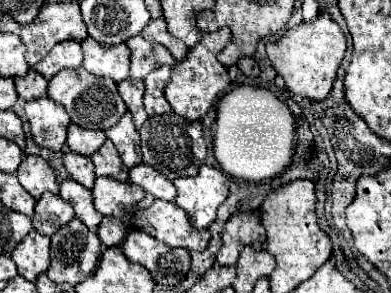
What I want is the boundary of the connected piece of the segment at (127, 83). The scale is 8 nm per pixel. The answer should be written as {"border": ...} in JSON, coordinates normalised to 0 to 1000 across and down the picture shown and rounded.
{"border":[[[327,266],[327,273],[312,273],[312,280],[302,287],[302,321],[307,321],[307,334],[322,348],[327,375],[338,382],[348,437],[358,437],[358,430],[373,416],[373,403],[379,403],[379,389],[368,382],[368,362],[363,362],[368,280],[363,280],[363,273],[332,273],[332,266]]]}

